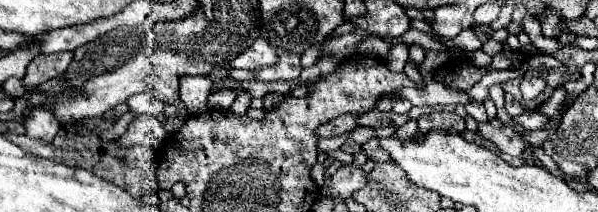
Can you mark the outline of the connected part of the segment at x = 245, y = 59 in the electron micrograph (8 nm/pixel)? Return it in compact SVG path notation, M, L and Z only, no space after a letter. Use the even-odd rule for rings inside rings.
M259 37L243 55L239 55L235 61L231 61L231 67L259 71L261 67L273 67L277 63L279 63L279 59L277 59L275 49L269 45L267 39Z

